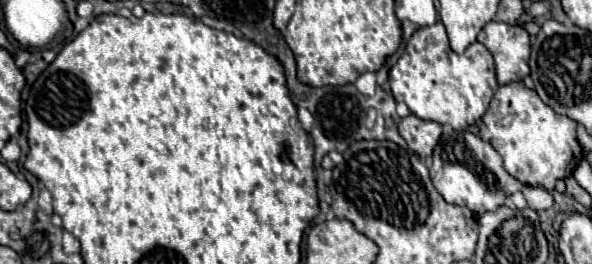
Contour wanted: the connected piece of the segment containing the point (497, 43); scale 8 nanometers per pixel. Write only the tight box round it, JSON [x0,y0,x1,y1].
[477,21,529,85]

